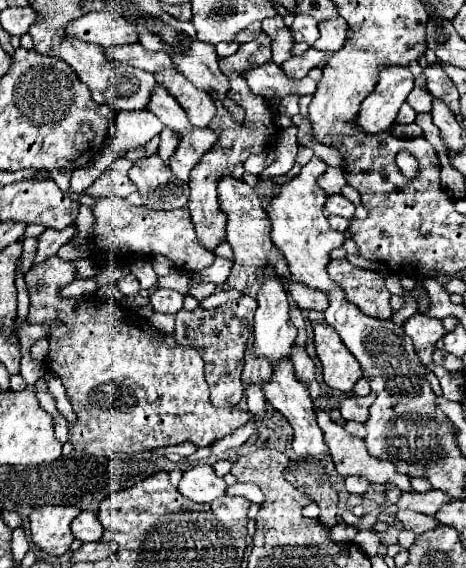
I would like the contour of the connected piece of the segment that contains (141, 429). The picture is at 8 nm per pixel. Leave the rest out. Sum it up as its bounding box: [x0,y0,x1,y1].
[24,256,250,456]

